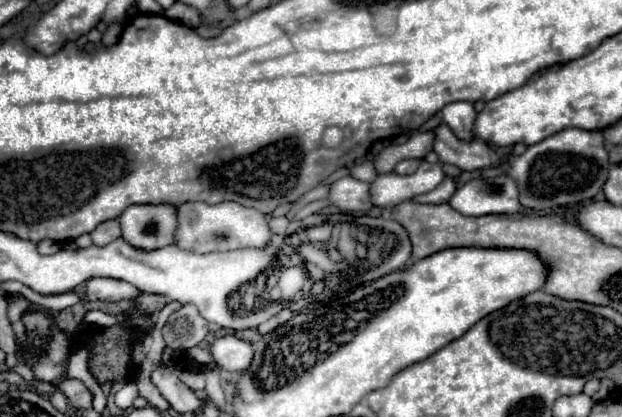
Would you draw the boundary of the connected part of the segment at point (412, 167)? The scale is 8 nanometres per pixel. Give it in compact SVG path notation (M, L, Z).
M418 158L402 160L402 162L396 164L396 174L414 174L418 166L420 166L420 160L418 160Z

